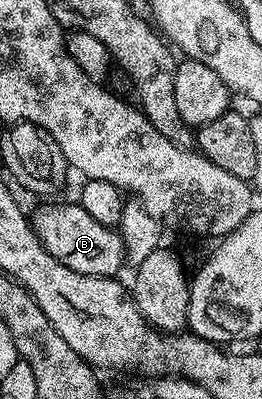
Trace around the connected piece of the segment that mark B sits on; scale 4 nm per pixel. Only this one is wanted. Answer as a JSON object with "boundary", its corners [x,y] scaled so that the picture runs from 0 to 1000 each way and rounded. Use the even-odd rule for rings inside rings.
{"boundary":[[[210,506],[153,509],[164,514],[111,541],[118,574],[164,612],[168,629],[218,647],[218,657],[263,667],[263,677],[294,677],[294,687],[450,694],[454,667],[466,667],[477,647],[466,589],[439,571],[405,571],[385,566],[385,556],[355,556],[355,546],[324,536],[298,506],[195,509]]]}

